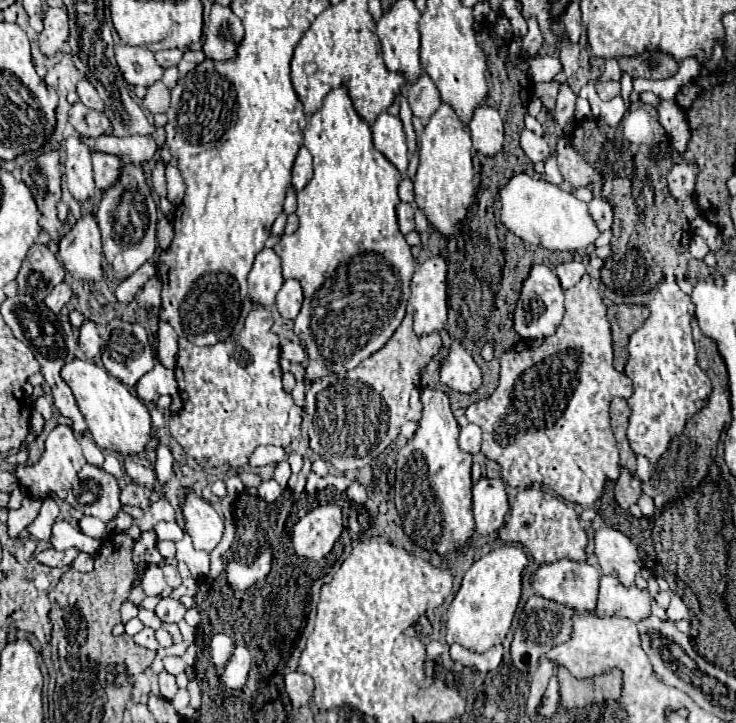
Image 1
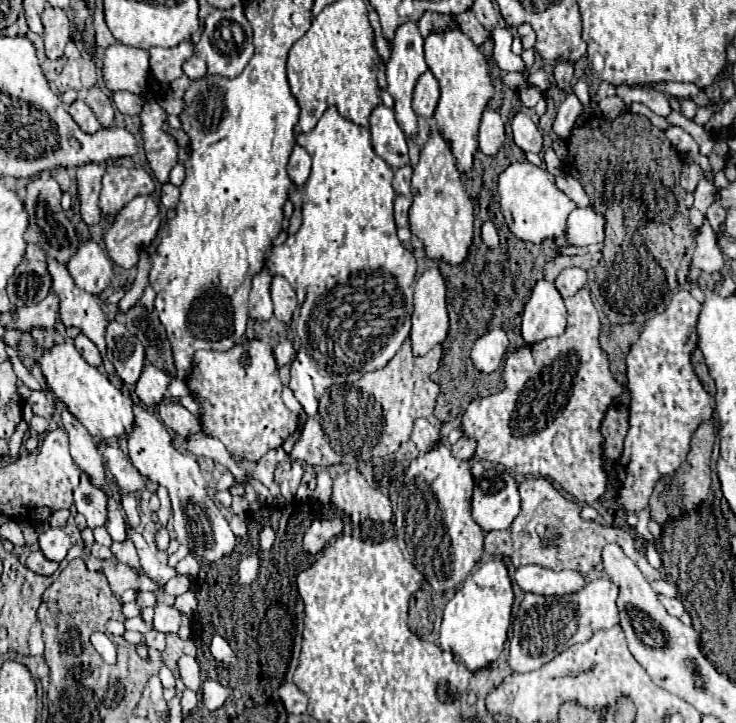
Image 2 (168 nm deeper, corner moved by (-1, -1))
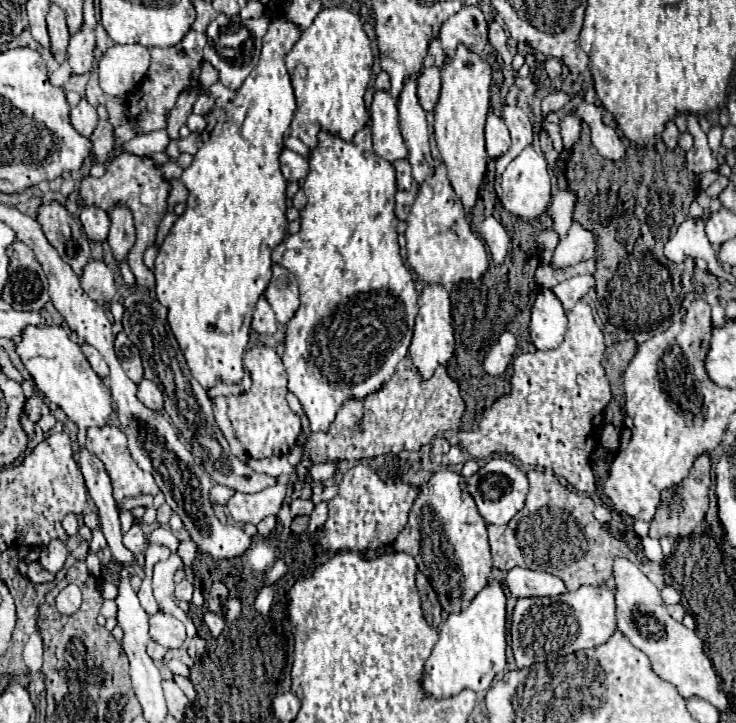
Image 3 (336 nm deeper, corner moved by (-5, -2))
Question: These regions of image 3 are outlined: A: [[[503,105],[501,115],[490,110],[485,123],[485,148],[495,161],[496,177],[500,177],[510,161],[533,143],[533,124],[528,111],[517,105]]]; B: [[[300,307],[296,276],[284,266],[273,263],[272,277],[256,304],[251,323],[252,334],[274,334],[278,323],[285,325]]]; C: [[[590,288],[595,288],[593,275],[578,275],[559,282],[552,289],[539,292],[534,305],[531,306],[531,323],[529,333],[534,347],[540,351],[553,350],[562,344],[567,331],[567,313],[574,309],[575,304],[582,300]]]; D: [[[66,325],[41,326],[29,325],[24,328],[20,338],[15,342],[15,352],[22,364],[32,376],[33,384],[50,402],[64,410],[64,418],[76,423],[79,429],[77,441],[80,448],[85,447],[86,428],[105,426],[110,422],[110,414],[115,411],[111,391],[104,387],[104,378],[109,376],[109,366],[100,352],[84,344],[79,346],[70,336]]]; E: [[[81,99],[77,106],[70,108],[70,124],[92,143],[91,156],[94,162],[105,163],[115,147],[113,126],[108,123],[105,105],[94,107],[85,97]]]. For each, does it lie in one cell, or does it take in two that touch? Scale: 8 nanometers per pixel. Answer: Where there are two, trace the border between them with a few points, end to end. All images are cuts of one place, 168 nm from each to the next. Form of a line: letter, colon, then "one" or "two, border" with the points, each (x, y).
A: two, border (501, 115), (500, 117), (510, 134), (510, 145), (505, 153), (494, 160)
B: two, border (263, 294), (271, 308), (278, 322)
C: two, border (551, 289), (559, 301), (567, 312)
D: two, border (81, 346), (80, 349), (91, 369), (101, 379)
E: two, border (97, 107), (98, 120), (88, 138)

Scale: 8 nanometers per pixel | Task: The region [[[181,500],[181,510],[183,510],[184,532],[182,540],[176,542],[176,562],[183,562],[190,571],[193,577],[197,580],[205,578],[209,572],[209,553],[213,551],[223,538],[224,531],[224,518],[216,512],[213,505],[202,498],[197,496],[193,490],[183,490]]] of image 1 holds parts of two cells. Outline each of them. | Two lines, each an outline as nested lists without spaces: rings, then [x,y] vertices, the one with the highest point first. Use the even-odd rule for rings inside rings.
[[[183,490],[181,510],[183,510],[184,532],[192,539],[193,547],[207,553],[213,551],[223,538],[224,518],[213,505],[197,496],[193,490]]]
[[[185,533],[182,540],[176,542],[176,562],[183,562],[197,580],[205,578],[209,572],[209,553],[193,547],[192,539]]]

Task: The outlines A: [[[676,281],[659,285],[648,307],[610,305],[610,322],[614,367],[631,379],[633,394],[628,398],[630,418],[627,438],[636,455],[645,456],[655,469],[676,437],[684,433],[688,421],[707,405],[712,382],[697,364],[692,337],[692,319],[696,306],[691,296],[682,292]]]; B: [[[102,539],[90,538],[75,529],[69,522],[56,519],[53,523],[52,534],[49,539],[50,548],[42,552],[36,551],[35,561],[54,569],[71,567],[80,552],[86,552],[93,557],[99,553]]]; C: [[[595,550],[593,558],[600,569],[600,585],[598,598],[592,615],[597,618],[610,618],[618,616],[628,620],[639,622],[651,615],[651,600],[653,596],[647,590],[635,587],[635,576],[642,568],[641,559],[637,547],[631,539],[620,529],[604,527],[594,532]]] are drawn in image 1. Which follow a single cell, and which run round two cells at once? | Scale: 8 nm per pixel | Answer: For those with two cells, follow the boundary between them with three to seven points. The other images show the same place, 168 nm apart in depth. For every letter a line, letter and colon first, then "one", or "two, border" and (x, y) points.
A: two, border (648, 307), (649, 312), (643, 323), (628, 339), (627, 360), (623, 368), (624, 372)
B: two, border (50, 547), (62, 550), (73, 546), (80, 551)
C: two, border (601, 574), (614, 575), (626, 587), (634, 587)

